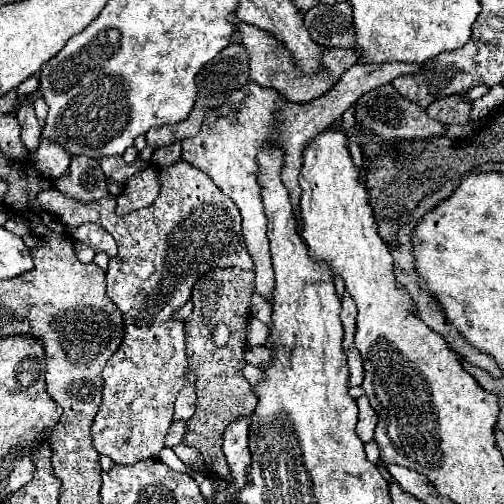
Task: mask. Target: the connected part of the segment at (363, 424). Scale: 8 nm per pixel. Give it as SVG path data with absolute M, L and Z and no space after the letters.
M367 396L357 400L359 406L359 422L357 422L357 436L363 442L371 442L373 440L373 432L375 432L375 424L377 424L377 416L375 410L371 408Z

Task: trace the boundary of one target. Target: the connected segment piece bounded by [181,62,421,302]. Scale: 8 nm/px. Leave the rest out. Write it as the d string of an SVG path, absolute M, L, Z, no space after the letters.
M385 62L385 64L355 64L351 66L339 80L339 84L325 96L313 100L313 104L293 104L283 100L273 88L263 88L255 82L245 84L243 88L235 90L221 108L209 110L203 126L197 136L181 140L181 158L197 170L205 170L209 178L225 192L239 208L243 216L243 238L247 248L251 250L251 256L255 260L255 292L263 294L271 302L273 292L273 268L269 264L269 242L267 242L267 220L263 214L261 204L261 188L257 184L257 164L255 154L265 142L279 144L285 150L285 166L283 166L283 184L291 192L291 202L295 208L297 218L301 218L299 212L299 196L301 188L297 184L299 168L303 164L303 150L307 144L317 136L317 132L323 132L327 126L331 126L335 120L341 118L341 114L365 92L389 84L397 76L419 72L421 64L403 64L403 62Z

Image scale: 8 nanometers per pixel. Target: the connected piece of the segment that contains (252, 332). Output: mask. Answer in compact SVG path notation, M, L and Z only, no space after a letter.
M252 317L247 327L247 343L251 346L266 346L268 336L268 327L257 318Z

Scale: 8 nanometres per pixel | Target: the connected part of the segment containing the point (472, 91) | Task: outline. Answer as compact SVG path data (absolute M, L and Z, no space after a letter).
M479 84L479 86L469 88L467 92L459 92L459 96L461 96L461 100L465 100L465 102L473 102L473 100L485 96L487 92L489 92L489 86L487 86L487 84Z

